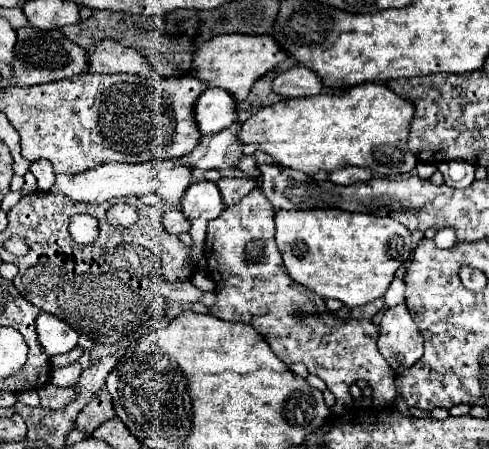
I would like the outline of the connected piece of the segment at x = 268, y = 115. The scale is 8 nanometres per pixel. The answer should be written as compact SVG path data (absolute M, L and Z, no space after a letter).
M365 82L351 86L343 94L319 94L307 98L285 98L273 106L259 108L249 120L241 124L237 138L243 144L255 144L257 150L267 152L281 168L315 174L319 170L333 172L343 166L363 166L379 174L405 174L417 164L417 158L407 150L407 134L413 118L413 104L391 92L385 84Z

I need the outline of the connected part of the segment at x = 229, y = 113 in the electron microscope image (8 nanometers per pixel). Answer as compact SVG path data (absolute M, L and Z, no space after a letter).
M223 88L205 90L195 104L195 120L203 136L229 128L233 122L237 122L237 112L237 100L233 100L229 92L223 92Z

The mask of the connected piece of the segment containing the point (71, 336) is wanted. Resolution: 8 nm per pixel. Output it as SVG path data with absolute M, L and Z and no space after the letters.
M41 312L37 316L37 334L45 354L49 356L69 352L77 346L79 340L79 332L75 332L73 328L69 328L67 322L57 320L57 316L49 312Z

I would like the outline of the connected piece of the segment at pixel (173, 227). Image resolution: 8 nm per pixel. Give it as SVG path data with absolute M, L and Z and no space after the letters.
M169 210L169 212L165 212L165 214L161 216L161 220L163 220L163 226L167 228L167 232L171 232L171 234L189 232L189 222L185 220L183 212L179 212L179 210Z

